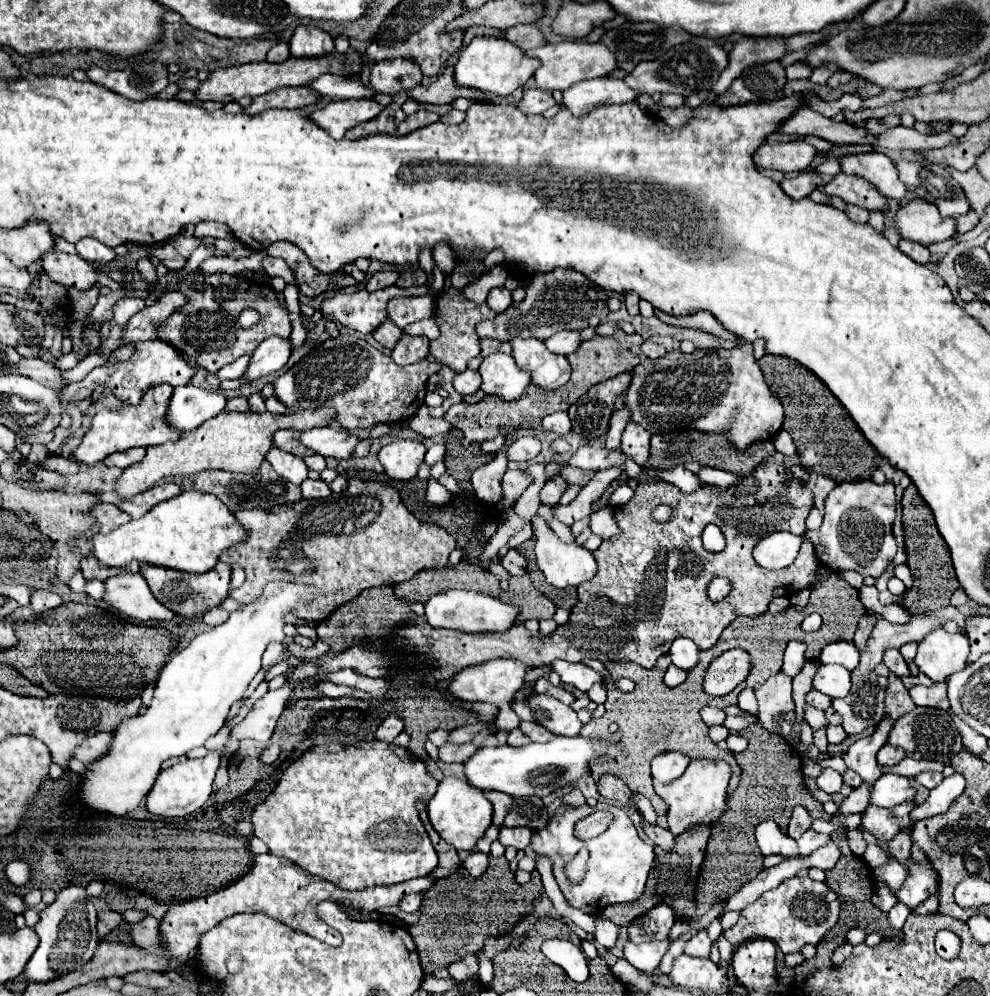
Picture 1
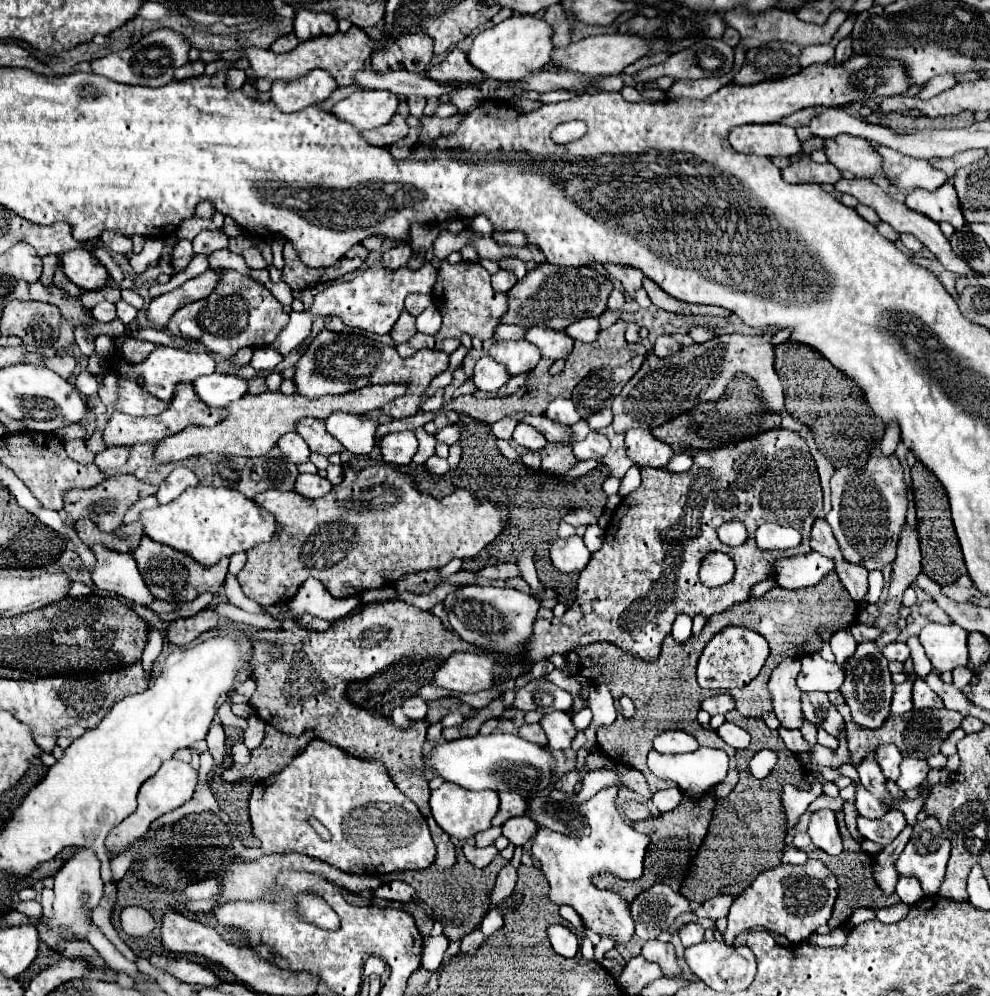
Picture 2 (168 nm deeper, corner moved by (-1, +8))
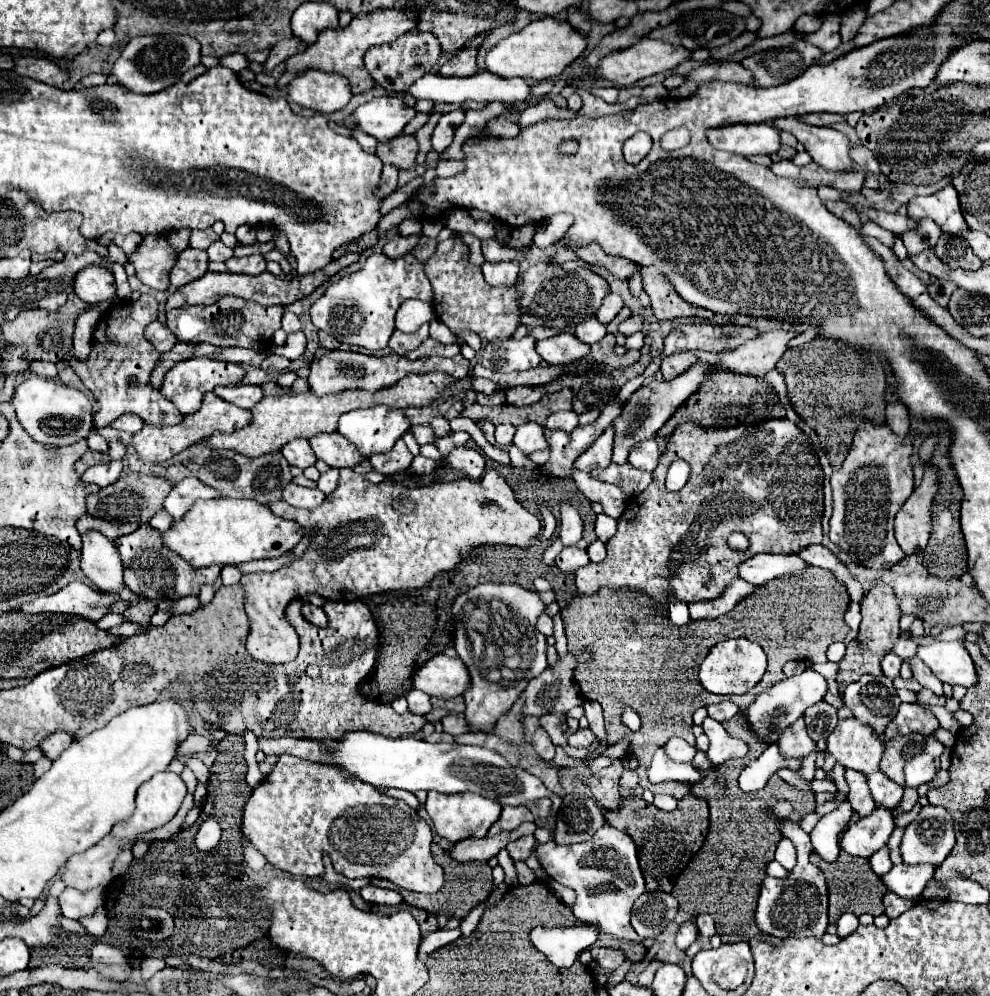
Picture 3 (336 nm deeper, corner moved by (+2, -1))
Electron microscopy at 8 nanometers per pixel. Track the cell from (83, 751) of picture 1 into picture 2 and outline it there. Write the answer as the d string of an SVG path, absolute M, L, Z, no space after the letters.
M73 725L73 727L67 727L67 729L63 729L61 733L59 733L59 739L57 739L57 745L59 747L63 747L63 749L67 749L77 737L81 737L85 733L85 729L83 727L79 727L79 725Z

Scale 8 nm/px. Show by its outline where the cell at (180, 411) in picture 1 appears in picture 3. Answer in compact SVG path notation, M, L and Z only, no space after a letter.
M240 384L236 388L218 386L214 392L226 402L232 402L234 406L240 406L240 408L252 408L256 402L264 398L262 386L250 386L250 384Z

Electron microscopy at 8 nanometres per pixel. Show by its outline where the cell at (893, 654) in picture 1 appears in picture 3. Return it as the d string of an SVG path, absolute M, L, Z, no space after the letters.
M886 654L884 660L882 660L882 672L888 676L888 678L898 678L900 676L900 664L902 664L902 658L898 658L896 654Z

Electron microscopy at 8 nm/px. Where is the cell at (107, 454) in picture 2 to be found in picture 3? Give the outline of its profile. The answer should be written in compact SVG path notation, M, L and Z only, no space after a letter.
M112 460L110 464L96 464L92 468L88 468L80 480L86 482L86 484L96 484L100 488L116 482L120 478L120 472L122 472L122 462L120 460Z

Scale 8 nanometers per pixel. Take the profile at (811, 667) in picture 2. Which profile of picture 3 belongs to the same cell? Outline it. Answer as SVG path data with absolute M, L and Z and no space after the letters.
M808 668L802 674L798 674L798 676L784 678L782 682L770 686L768 690L760 692L752 700L752 704L746 710L748 726L750 726L752 732L756 732L762 738L762 742L774 744L774 742L778 742L778 738L784 732L784 728L792 726L796 722L796 718L800 718L808 706L812 706L812 704L816 704L816 702L820 702L824 698L826 690L828 690L826 680L818 672L808 670Z

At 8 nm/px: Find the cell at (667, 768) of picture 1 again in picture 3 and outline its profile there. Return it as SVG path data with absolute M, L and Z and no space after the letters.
M670 738L668 744L664 746L666 754L676 760L676 762L692 762L692 758L696 756L696 748L690 746L686 740L682 738Z

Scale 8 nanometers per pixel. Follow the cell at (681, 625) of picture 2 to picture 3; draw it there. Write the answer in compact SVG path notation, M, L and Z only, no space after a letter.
M668 592L670 596L670 606L668 606L668 612L670 612L670 618L676 626L686 626L688 620L690 620L690 614L688 614L688 604L686 602L680 602L680 598L674 598L672 592Z

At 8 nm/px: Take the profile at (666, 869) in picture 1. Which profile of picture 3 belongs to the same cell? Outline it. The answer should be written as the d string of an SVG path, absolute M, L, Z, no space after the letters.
M636 794L622 796L618 810L604 810L604 814L610 826L626 832L636 842L646 890L670 892L678 874L690 862L692 854L702 848L708 832L708 804L704 798L696 798L692 794L686 794L678 802L678 808L672 812L664 812L654 804L646 804Z

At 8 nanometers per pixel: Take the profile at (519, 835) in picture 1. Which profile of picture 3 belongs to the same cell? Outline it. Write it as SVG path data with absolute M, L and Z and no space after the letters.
M530 834L530 836L522 836L514 842L510 842L506 850L514 860L526 860L534 852L534 844L536 844L536 838Z

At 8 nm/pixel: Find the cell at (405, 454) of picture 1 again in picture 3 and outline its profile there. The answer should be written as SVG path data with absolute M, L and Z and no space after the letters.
M398 440L396 446L394 446L390 452L372 454L372 458L368 458L368 460L370 460L370 464L372 464L372 468L374 468L376 472L390 476L390 474L396 474L396 472L406 470L406 468L412 464L412 458L414 458L414 456L412 456L410 450L406 448L406 444L404 444L402 440Z

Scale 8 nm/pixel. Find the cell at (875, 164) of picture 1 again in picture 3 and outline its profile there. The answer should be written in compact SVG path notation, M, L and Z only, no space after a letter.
M794 116L776 118L774 128L794 134L796 140L804 144L804 148L812 156L812 160L816 164L820 164L822 168L836 170L836 172L854 168L854 162L848 154L850 140L842 132L838 132L834 128L804 124L802 120L798 120Z

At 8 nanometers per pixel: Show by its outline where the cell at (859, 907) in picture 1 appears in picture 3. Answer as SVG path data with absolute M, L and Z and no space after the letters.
M844 850L840 852L840 858L836 860L836 864L824 862L818 856L810 856L810 862L816 864L818 868L824 870L826 882L828 882L828 898L830 898L830 922L836 924L838 918L846 912L852 912L856 916L860 914L872 914L872 916L880 916L882 914L882 896L886 894L886 886L882 882L882 878L878 874L872 872L870 862L866 858L856 858L856 856L848 856Z

